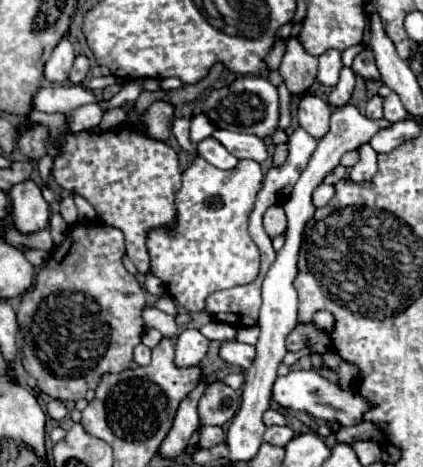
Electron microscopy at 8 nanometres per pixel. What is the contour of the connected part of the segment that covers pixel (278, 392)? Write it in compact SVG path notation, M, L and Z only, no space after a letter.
M290 371L288 375L282 375L274 383L274 397L280 407L284 409L296 409L306 411L318 419L324 421L340 421L340 425L356 425L362 423L362 415L368 409L368 403L354 391L342 391L336 383L330 383L316 371Z

